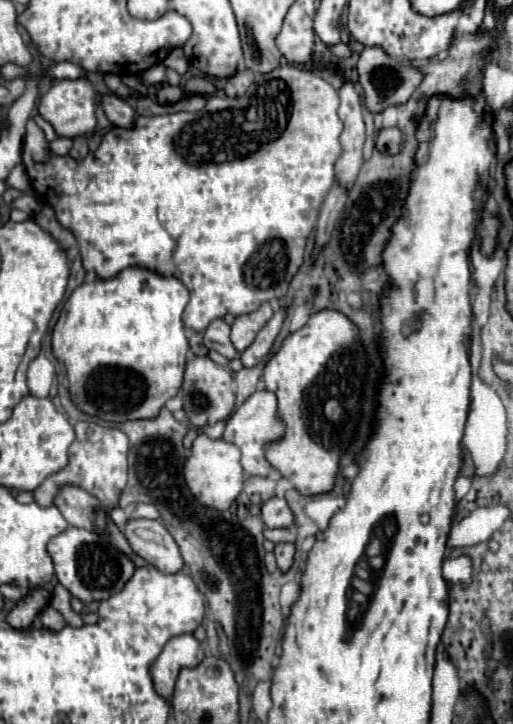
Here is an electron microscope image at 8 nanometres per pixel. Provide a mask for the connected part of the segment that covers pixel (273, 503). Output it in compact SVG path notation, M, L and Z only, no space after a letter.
M273 497L263 503L263 521L269 529L285 529L295 523L293 511L289 509L287 501L281 497Z

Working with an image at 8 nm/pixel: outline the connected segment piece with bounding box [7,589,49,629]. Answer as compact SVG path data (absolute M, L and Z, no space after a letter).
M35 589L31 595L27 595L21 603L17 603L9 615L7 615L7 623L15 629L23 629L23 627L31 627L35 615L49 603L49 593L43 589Z

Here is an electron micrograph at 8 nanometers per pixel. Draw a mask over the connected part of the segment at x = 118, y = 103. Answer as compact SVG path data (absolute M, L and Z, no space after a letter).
M105 95L101 99L101 103L103 103L103 111L105 111L107 119L115 127L131 129L131 125L135 123L135 109L125 99L121 99L117 95Z

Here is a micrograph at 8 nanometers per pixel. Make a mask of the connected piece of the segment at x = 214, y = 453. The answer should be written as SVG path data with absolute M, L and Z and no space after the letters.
M199 433L197 439L193 441L191 457L185 461L183 475L191 493L197 497L199 503L213 509L221 509L221 511L229 509L231 503L237 499L245 479L241 463L239 463L239 449L229 441L211 439L205 433Z

